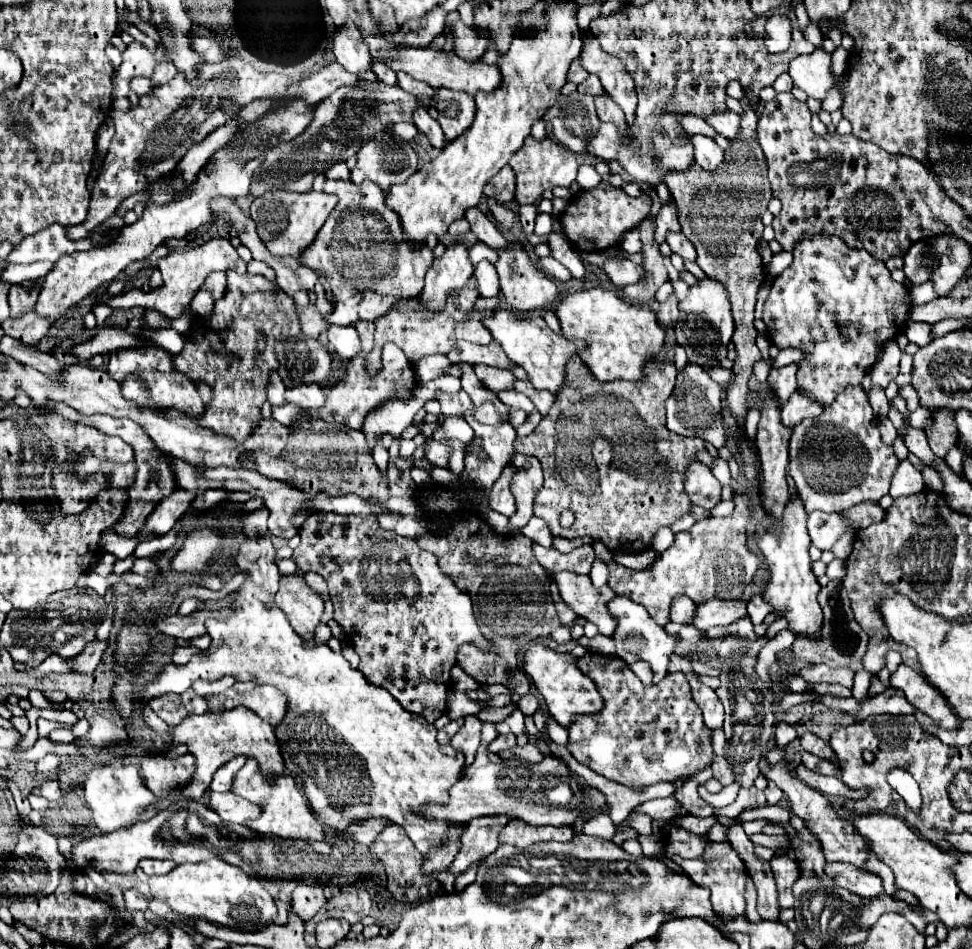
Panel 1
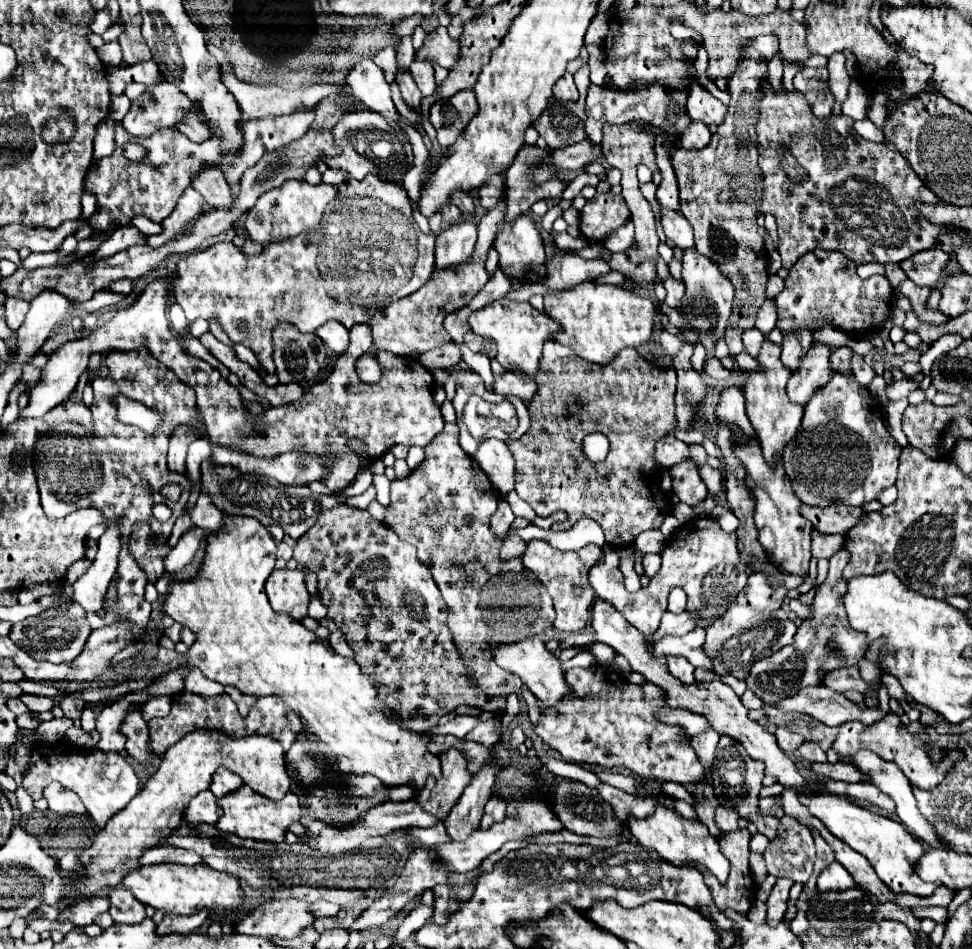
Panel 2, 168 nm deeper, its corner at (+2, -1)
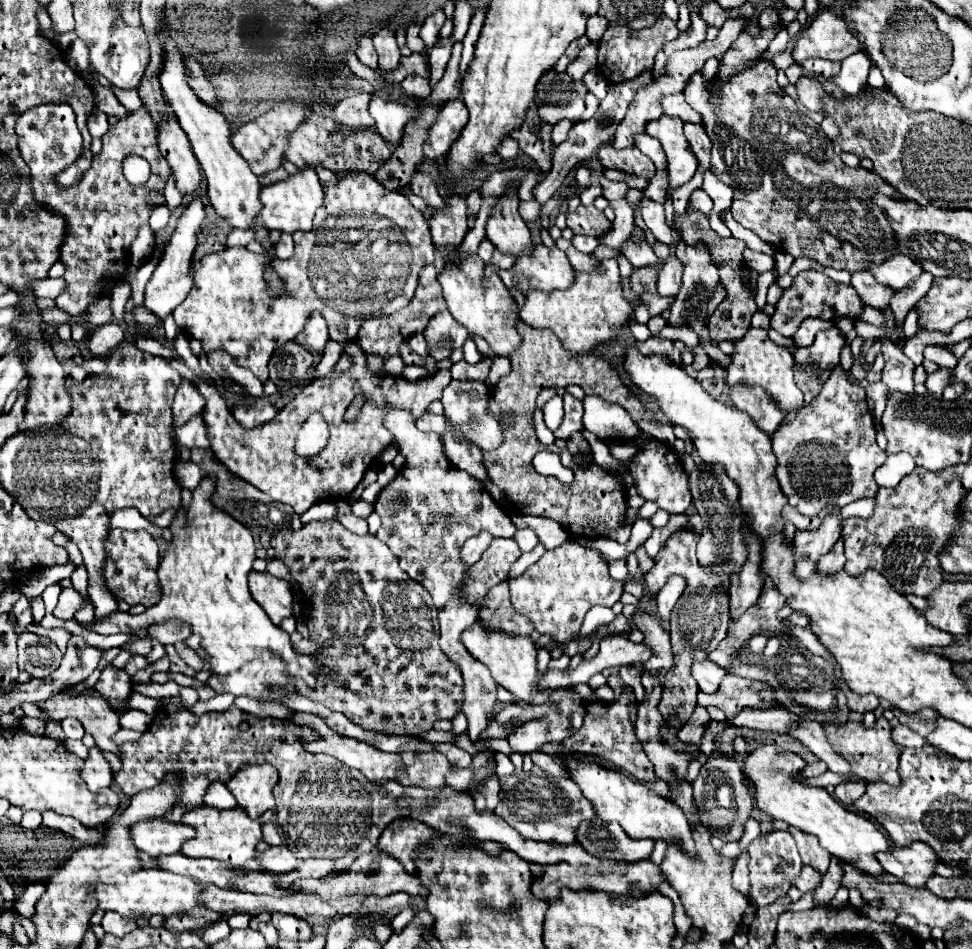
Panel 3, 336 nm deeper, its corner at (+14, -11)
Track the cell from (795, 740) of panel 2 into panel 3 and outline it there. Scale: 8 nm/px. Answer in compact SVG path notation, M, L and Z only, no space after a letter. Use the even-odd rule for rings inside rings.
M760 746L746 758L746 778L756 786L754 798L760 810L770 814L772 818L780 818L790 826L800 828L802 832L814 834L820 840L820 846L826 848L832 856L842 862L854 866L856 870L870 874L874 878L882 878L886 872L876 860L878 852L890 852L892 842L864 816L846 810L840 802L836 802L824 788L804 786L794 776L806 766L806 762L792 752Z

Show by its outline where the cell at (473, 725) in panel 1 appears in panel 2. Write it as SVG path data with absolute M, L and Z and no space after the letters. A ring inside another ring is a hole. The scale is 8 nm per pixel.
M450 748L446 754L440 756L440 762L442 762L442 776L440 780L436 780L434 786L424 786L416 798L416 802L430 814L434 816L440 816L440 820L444 820L444 816L448 816L448 812L452 810L452 804L456 804L456 800L460 798L460 794L464 792L466 784L470 782L470 772L466 770L466 758L456 750L456 748Z

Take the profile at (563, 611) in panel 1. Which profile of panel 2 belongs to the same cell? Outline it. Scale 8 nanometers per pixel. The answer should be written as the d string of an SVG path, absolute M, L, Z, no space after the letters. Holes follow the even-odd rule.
M544 540L528 542L528 548L522 556L522 564L538 576L538 580L544 584L544 588L552 596L554 610L556 610L556 620L554 620L556 630L578 632L590 622L590 608L592 608L594 592L592 592L592 586L588 584L588 572L592 568L592 564L596 564L596 560L600 560L600 552L602 552L602 548L598 548L594 544L584 546L578 552L562 552L562 550L552 548ZM576 586L582 590L582 594L574 594Z

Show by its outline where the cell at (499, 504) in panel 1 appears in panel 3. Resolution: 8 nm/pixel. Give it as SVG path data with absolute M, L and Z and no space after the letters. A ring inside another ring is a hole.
M482 530L478 536L472 536L466 544L464 544L464 550L462 550L462 558L472 566L472 564L476 564L478 560L480 560L480 556L486 552L486 548L490 546L490 542L492 542L492 534L490 532L486 532L486 530Z

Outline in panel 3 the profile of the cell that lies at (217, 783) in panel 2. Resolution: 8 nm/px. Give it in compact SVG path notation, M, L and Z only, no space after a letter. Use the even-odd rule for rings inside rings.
M212 782L206 790L204 796L204 804L212 806L212 808L220 808L220 810L228 810L232 806L236 806L234 796L228 792L228 788L222 782Z

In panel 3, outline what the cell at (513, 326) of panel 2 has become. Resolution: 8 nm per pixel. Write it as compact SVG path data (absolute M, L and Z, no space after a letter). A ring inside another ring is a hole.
M458 248L444 250L444 260L448 262L448 268L440 274L438 280L442 284L450 314L456 318L456 322L464 324L468 332L484 338L496 356L510 356L512 350L520 348L522 340L518 334L520 306L512 298L510 290L502 284L502 280L496 274L484 278L484 264L476 254L472 254L472 258L460 258Z

